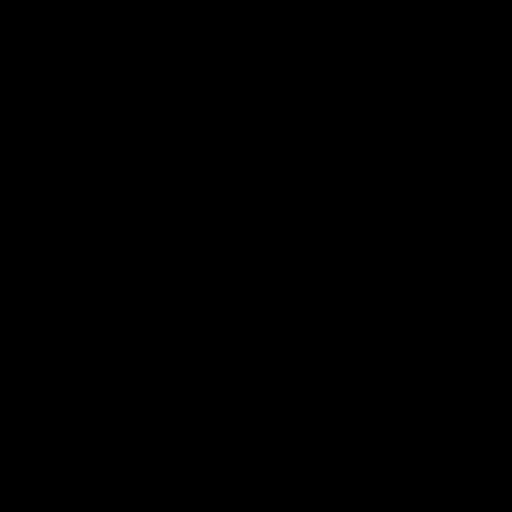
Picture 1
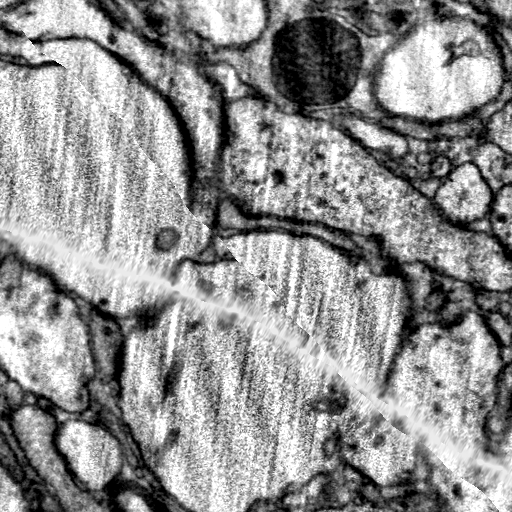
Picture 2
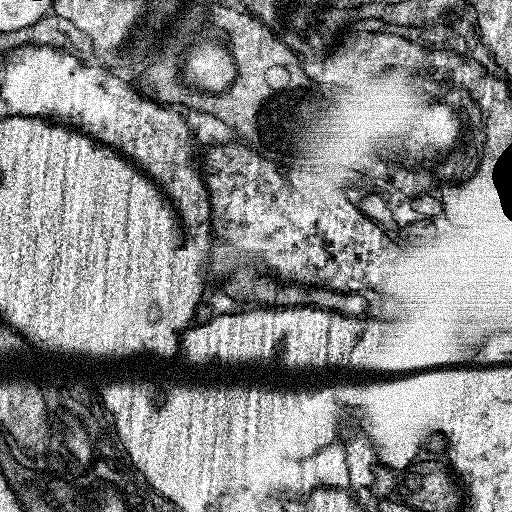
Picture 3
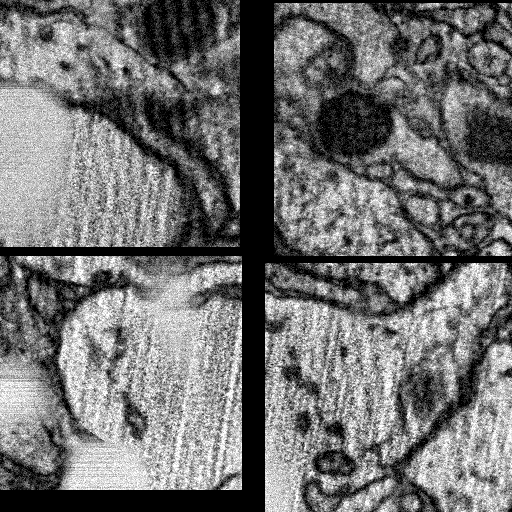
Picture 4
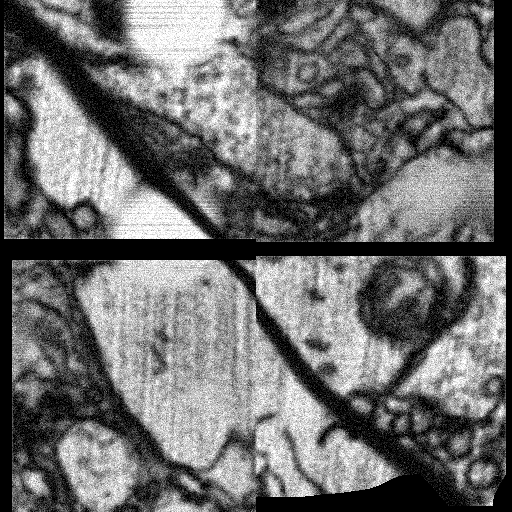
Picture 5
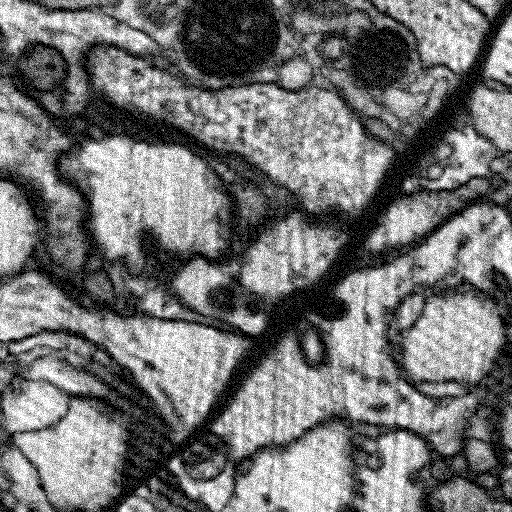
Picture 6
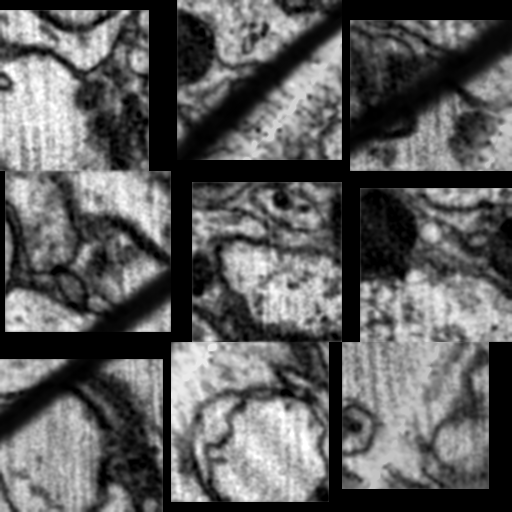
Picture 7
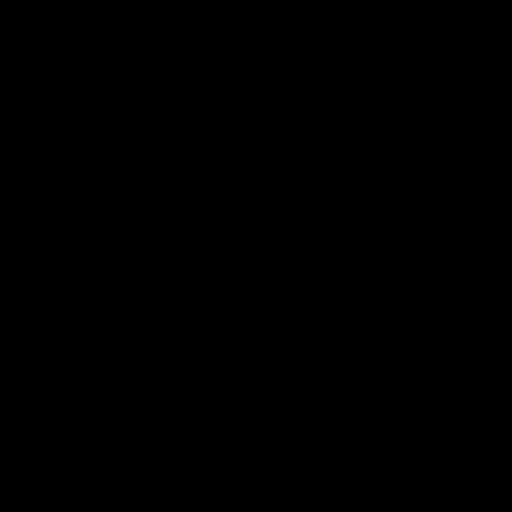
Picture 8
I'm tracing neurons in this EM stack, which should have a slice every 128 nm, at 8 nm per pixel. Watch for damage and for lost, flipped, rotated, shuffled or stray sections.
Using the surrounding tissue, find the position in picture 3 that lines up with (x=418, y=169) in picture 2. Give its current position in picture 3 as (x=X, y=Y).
(x=406, y=227)

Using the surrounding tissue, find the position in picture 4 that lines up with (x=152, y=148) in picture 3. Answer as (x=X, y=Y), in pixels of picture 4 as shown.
(x=171, y=126)

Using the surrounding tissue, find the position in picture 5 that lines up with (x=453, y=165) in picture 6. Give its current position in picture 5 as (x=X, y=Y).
(x=407, y=120)

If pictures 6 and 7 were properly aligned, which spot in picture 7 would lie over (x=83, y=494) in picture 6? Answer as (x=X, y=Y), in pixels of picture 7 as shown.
(x=37, y=486)

